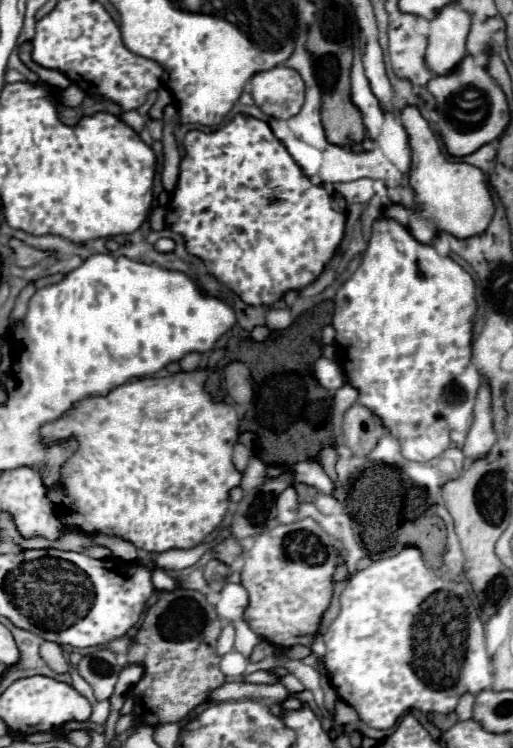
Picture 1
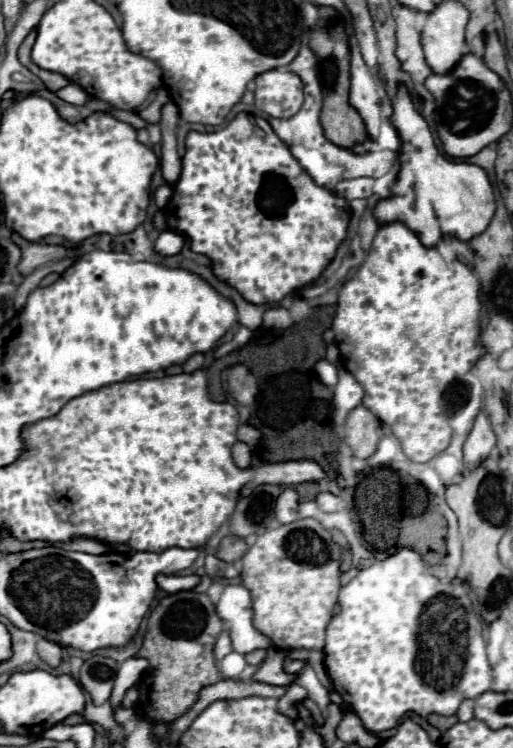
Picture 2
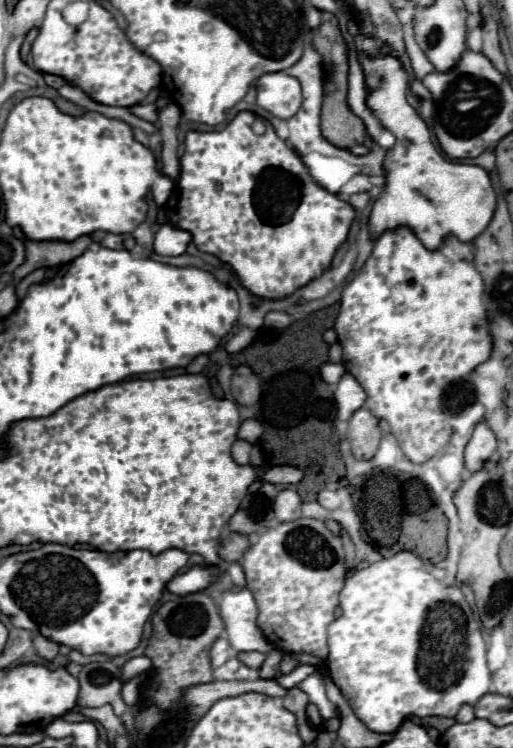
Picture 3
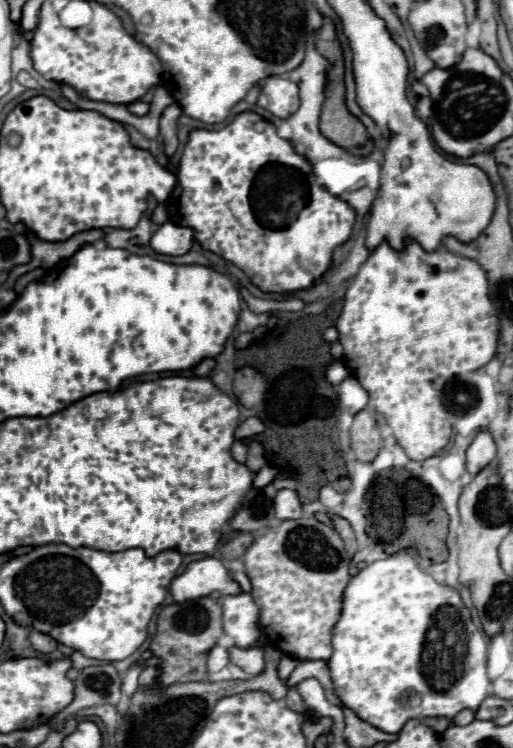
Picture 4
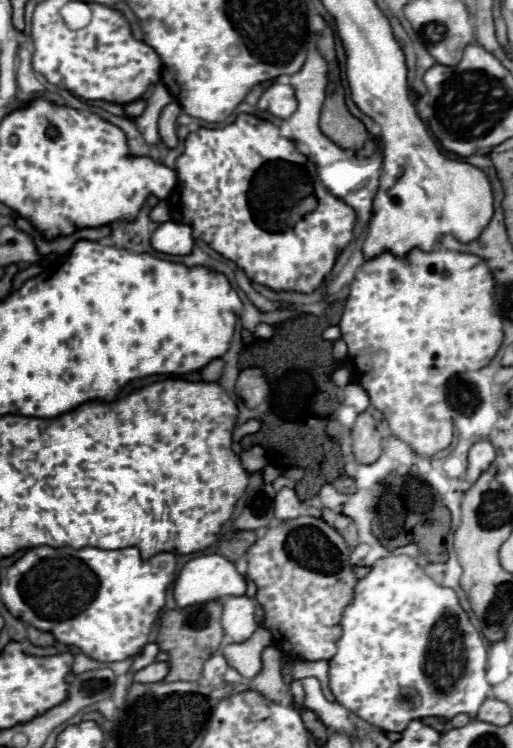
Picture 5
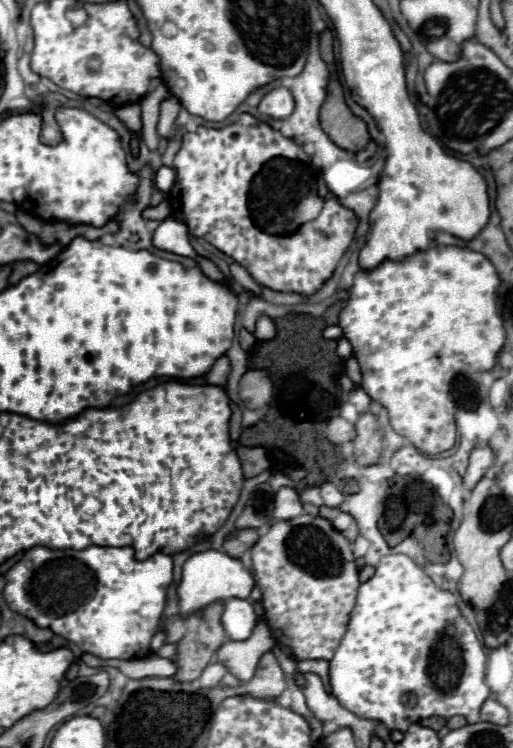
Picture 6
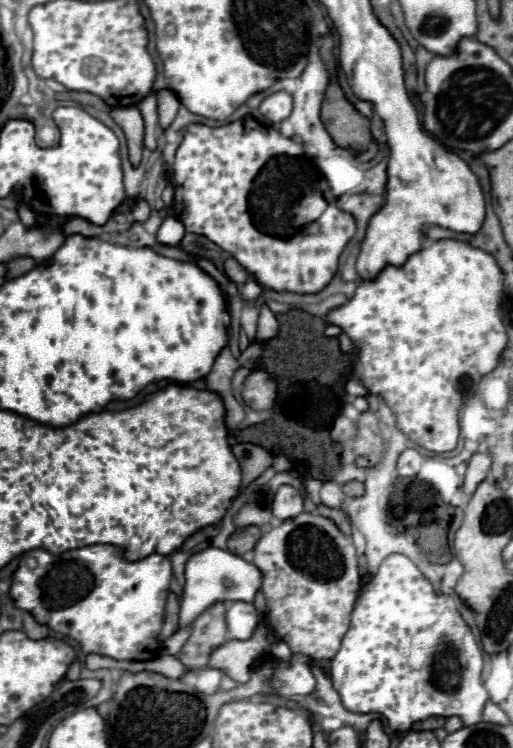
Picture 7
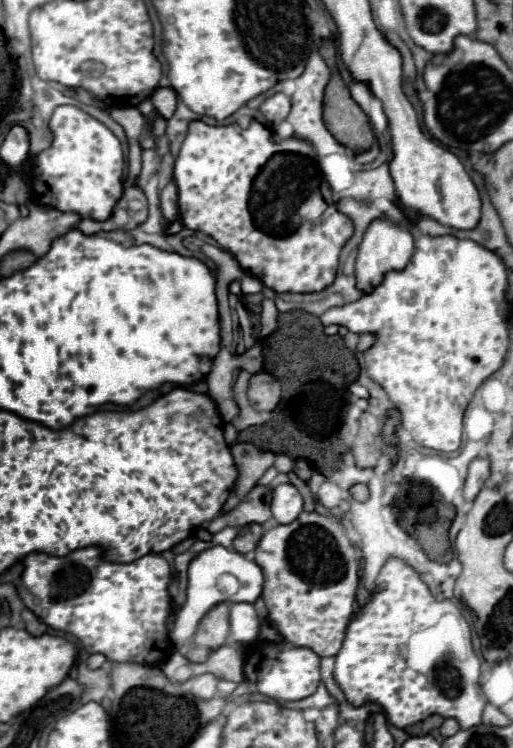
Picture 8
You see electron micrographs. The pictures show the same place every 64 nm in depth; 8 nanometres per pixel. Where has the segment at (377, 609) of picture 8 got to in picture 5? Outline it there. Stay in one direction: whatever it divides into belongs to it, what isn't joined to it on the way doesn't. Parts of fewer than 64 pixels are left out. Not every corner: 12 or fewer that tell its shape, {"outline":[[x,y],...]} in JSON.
{"outline":[[410,556],[358,580],[332,694],[386,732],[476,720],[486,644]]}

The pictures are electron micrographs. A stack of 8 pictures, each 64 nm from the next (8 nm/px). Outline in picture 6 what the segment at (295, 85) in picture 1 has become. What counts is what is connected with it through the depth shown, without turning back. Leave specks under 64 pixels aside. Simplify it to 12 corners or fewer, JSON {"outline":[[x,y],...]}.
{"outline":[[286,88],[268,92],[258,112],[284,120],[294,110],[294,98]]}

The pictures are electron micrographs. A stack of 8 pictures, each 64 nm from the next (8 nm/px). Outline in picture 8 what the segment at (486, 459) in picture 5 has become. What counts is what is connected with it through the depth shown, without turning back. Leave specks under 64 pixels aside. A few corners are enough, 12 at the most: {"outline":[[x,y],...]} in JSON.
{"outline":[[472,460],[464,498],[472,502],[490,476],[490,462]]}

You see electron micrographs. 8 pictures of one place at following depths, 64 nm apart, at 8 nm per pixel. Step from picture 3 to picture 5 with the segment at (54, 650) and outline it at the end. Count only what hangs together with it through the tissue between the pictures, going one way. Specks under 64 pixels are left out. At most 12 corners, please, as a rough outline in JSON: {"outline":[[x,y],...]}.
{"outline":[[28,626],[28,640],[36,646],[52,646],[54,636]]}

